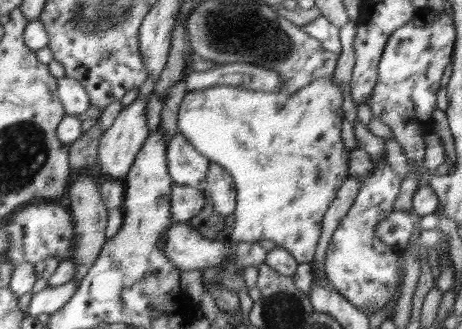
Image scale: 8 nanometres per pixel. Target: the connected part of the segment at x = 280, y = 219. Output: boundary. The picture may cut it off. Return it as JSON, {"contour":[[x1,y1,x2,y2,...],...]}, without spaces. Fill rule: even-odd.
{"contour":[[333,76,317,78,296,94,215,86,185,95,179,106,178,133,186,136,201,155,219,163,235,180,235,224,228,240,249,243,269,240,287,248,299,264,314,262,323,233,322,219,337,190,348,178,350,149,341,139,341,105,343,91]]}

